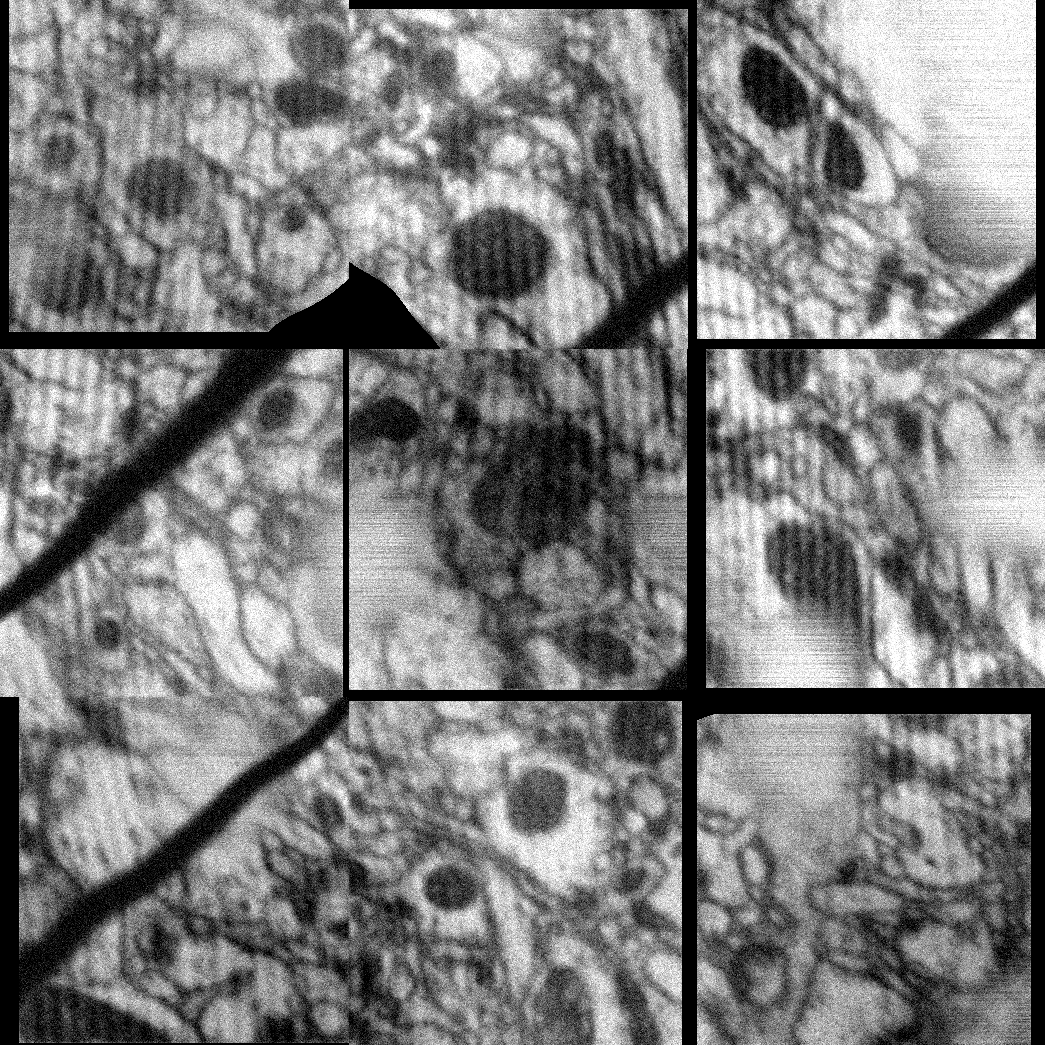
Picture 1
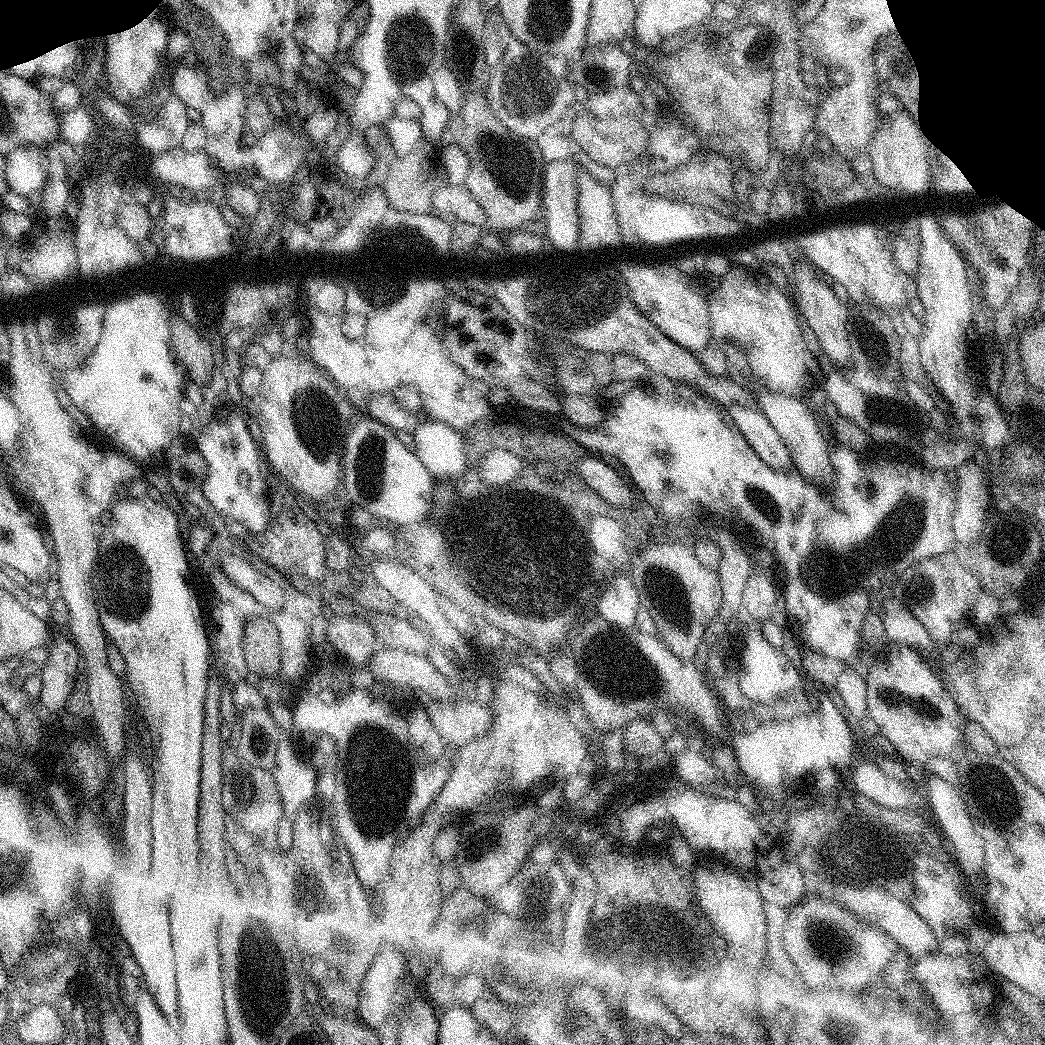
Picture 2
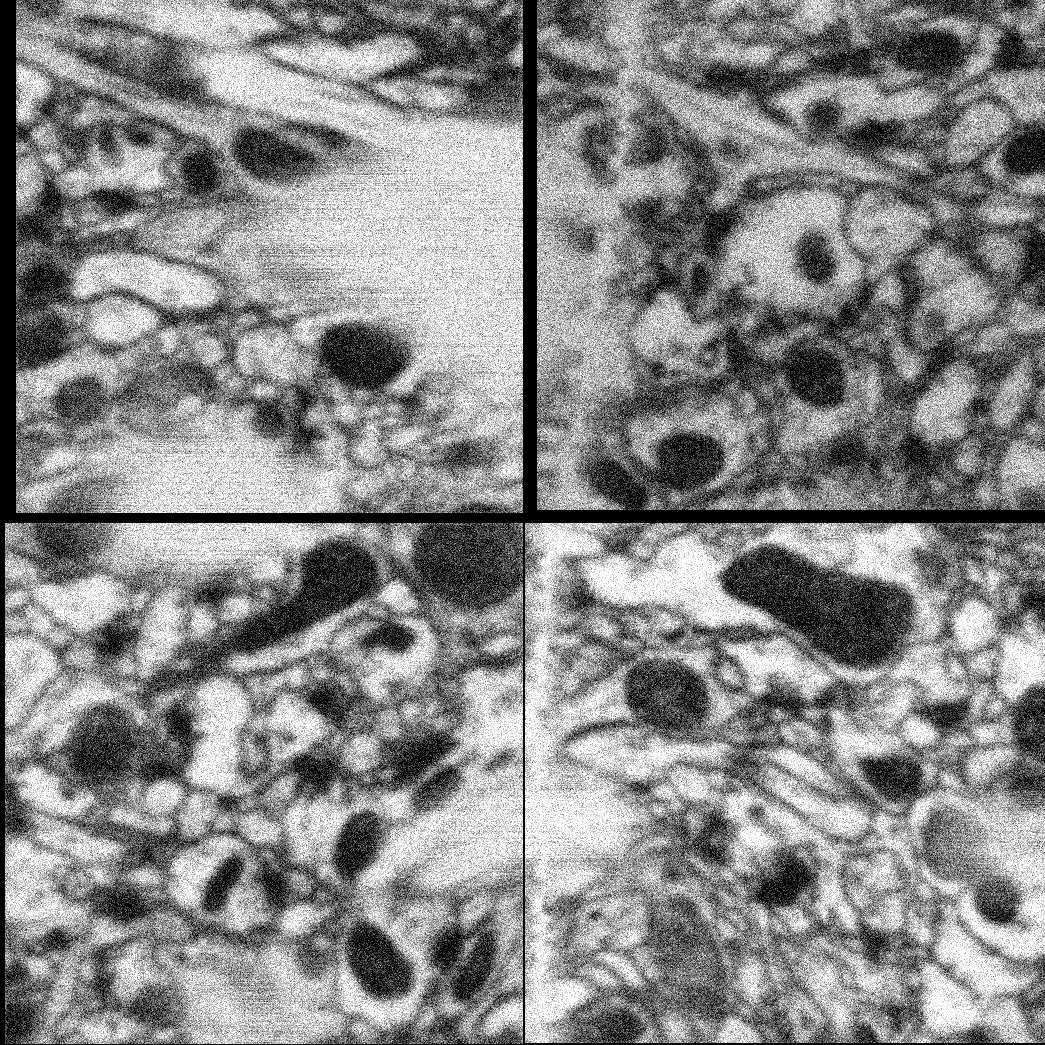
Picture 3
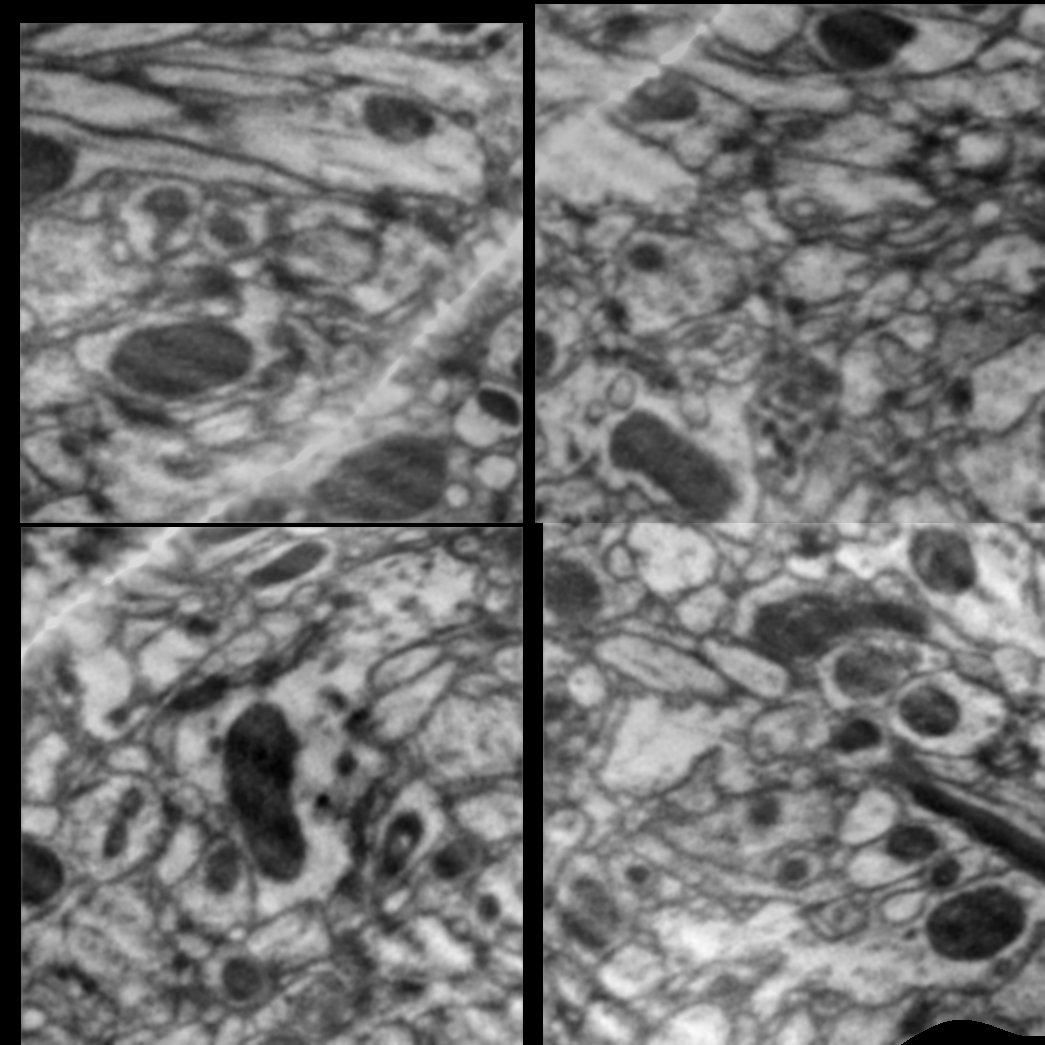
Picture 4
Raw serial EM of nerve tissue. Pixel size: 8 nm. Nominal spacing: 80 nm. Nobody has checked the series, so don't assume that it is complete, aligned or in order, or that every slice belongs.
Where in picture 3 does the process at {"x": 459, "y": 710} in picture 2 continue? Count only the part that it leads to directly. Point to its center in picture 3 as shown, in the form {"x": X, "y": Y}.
{"x": 368, "y": 452}

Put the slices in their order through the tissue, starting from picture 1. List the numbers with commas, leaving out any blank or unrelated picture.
1, 3, 2, 4

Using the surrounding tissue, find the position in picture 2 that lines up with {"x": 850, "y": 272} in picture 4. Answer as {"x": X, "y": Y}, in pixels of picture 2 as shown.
{"x": 184, "y": 209}

